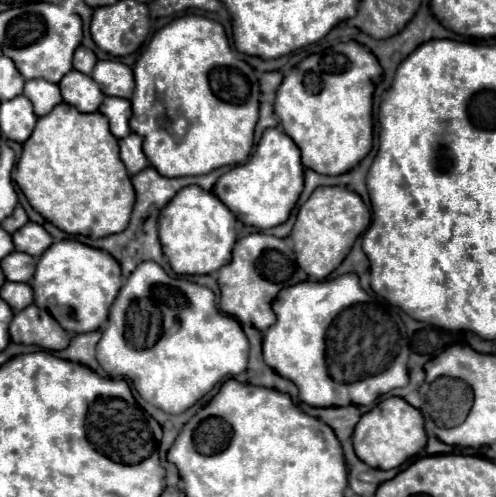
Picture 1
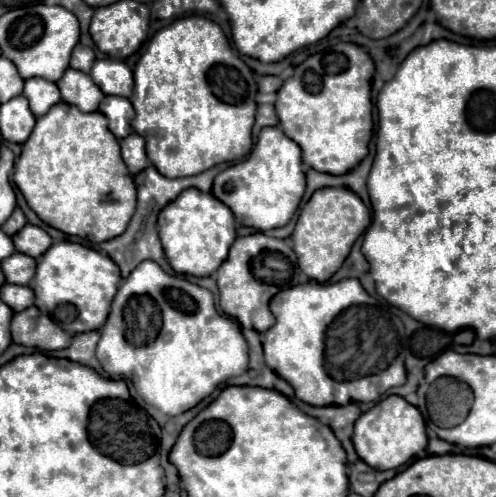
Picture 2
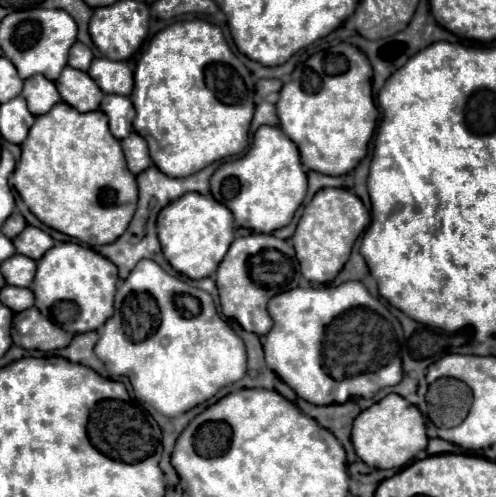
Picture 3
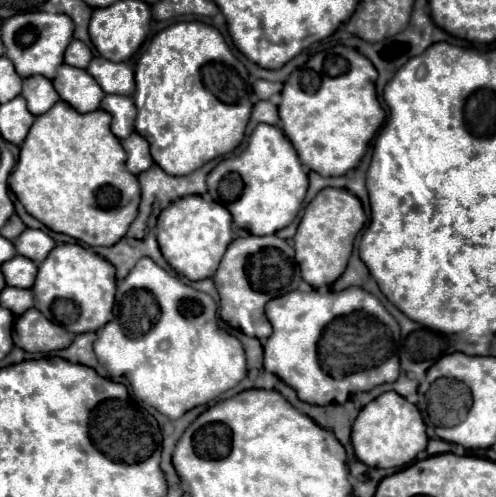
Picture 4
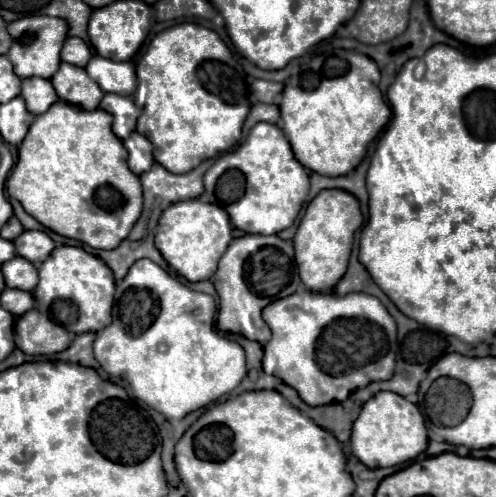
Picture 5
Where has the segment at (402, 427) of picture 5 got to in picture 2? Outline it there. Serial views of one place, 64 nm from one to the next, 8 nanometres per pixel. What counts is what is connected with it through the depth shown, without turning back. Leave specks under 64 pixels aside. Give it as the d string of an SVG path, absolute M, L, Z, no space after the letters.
M388 396L378 404L374 404L368 412L360 414L360 418L354 424L352 442L358 456L370 468L392 470L392 468L400 468L408 460L416 458L422 450L426 450L428 438L420 410L410 402L406 402L402 396Z

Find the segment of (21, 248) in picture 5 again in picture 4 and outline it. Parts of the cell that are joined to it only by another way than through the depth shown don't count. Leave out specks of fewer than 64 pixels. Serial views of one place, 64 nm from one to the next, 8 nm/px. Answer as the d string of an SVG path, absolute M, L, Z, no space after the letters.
M26 228L16 240L14 240L14 248L18 254L30 258L34 264L40 264L48 252L54 248L54 240L42 232L42 230L32 230Z

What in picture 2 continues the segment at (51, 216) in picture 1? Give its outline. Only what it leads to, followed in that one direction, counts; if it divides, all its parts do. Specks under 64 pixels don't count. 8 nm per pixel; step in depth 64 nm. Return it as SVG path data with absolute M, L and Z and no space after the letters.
M66 102L36 120L32 136L22 144L12 180L42 222L94 244L120 236L136 208L134 178L108 130L108 118L102 112L84 114Z

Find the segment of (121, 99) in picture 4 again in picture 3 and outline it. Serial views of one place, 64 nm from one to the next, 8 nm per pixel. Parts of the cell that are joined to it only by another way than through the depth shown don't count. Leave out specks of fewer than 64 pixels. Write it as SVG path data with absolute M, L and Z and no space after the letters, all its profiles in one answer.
M106 94L100 110L110 118L110 132L116 138L124 138L132 132L132 120L136 116L136 110L132 108L130 98L118 96L118 94Z

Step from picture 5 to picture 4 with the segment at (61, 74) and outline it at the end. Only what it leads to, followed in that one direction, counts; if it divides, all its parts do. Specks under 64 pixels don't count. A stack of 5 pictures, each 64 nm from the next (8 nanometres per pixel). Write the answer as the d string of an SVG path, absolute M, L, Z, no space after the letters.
M62 64L58 68L56 78L52 80L56 92L64 102L74 106L78 112L92 112L98 110L104 92L96 84L96 80L82 68L72 68Z

